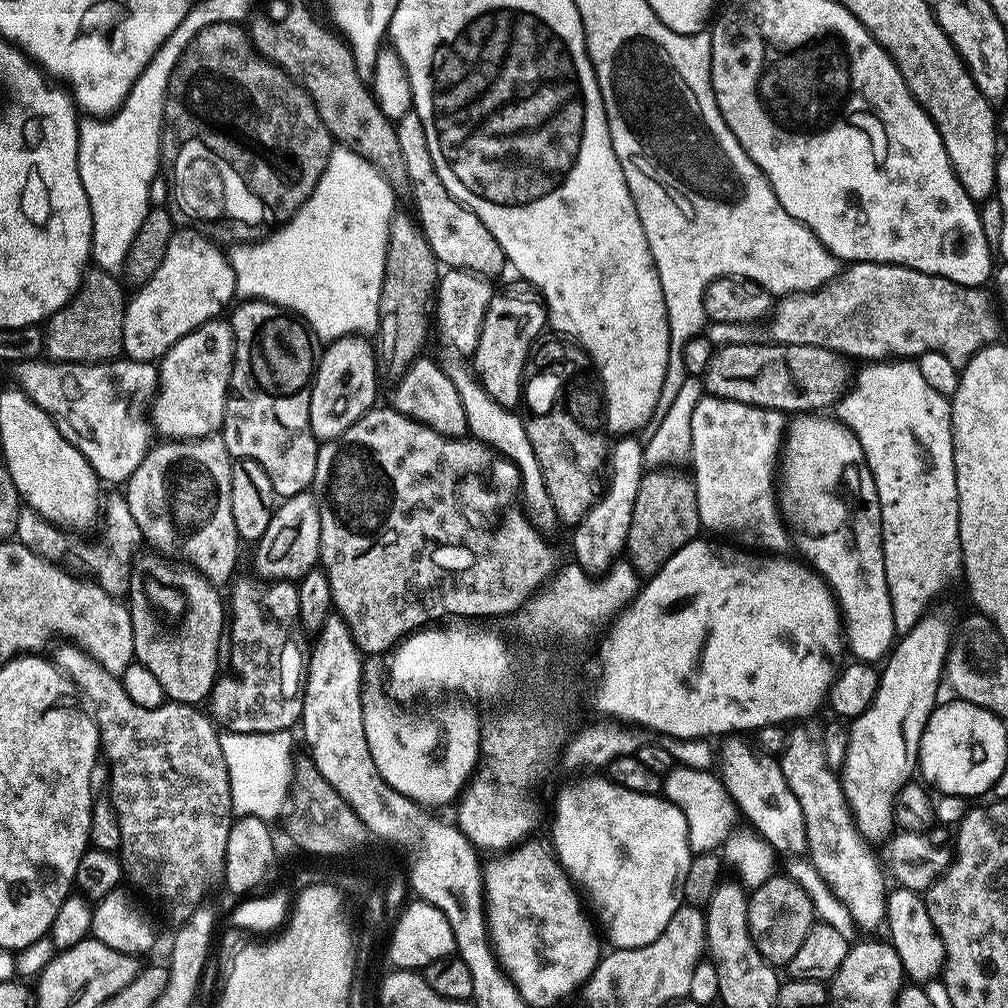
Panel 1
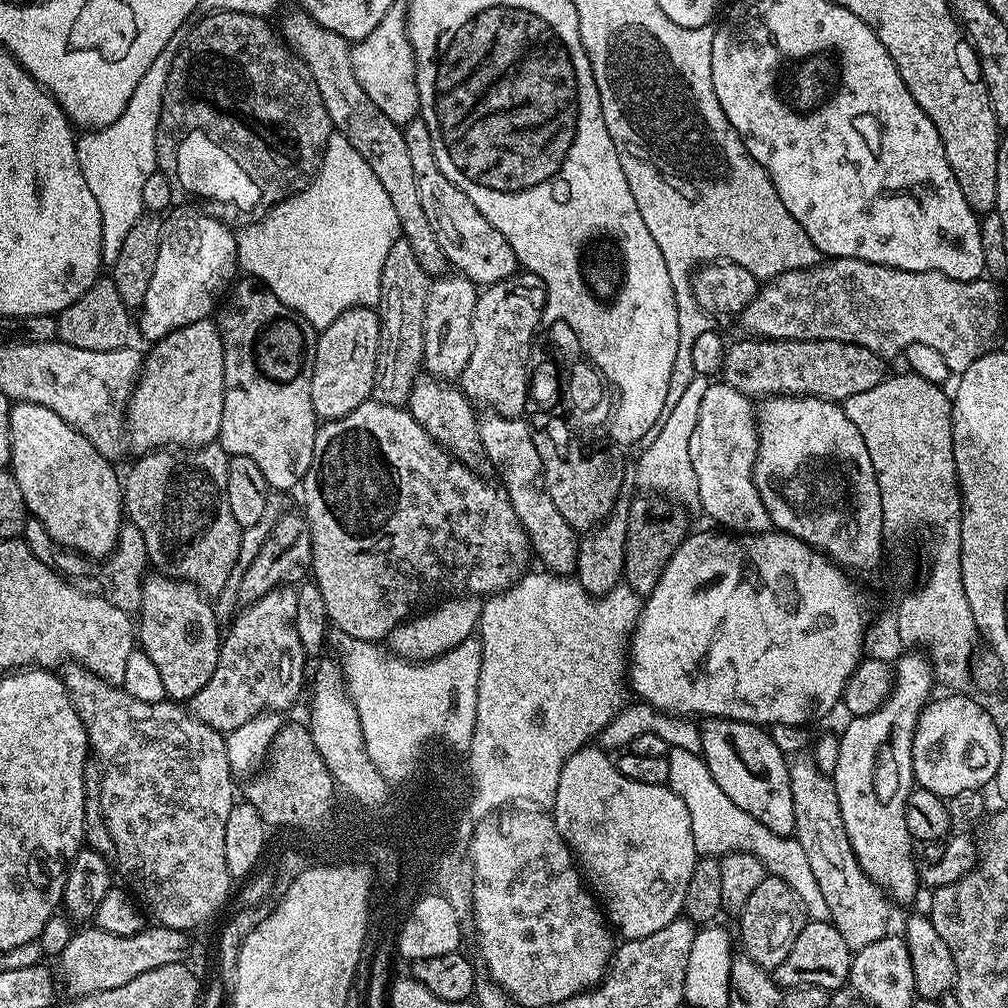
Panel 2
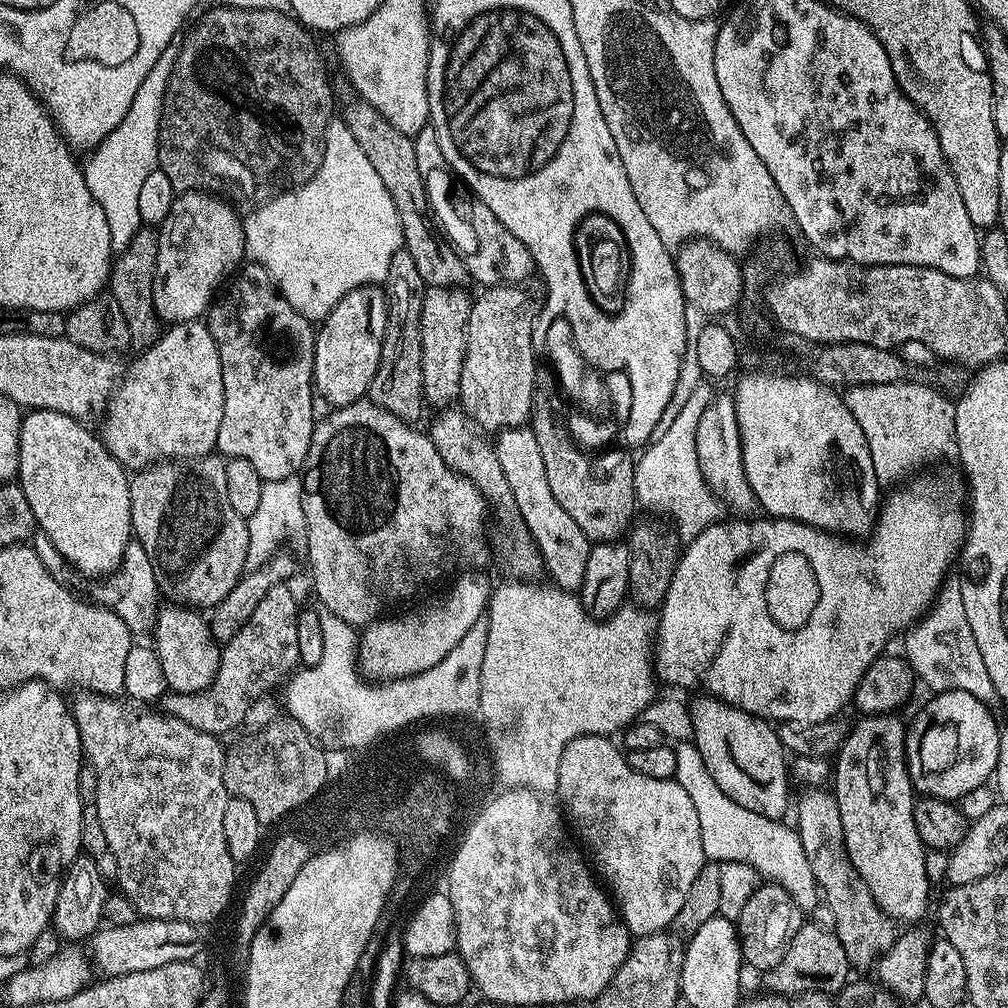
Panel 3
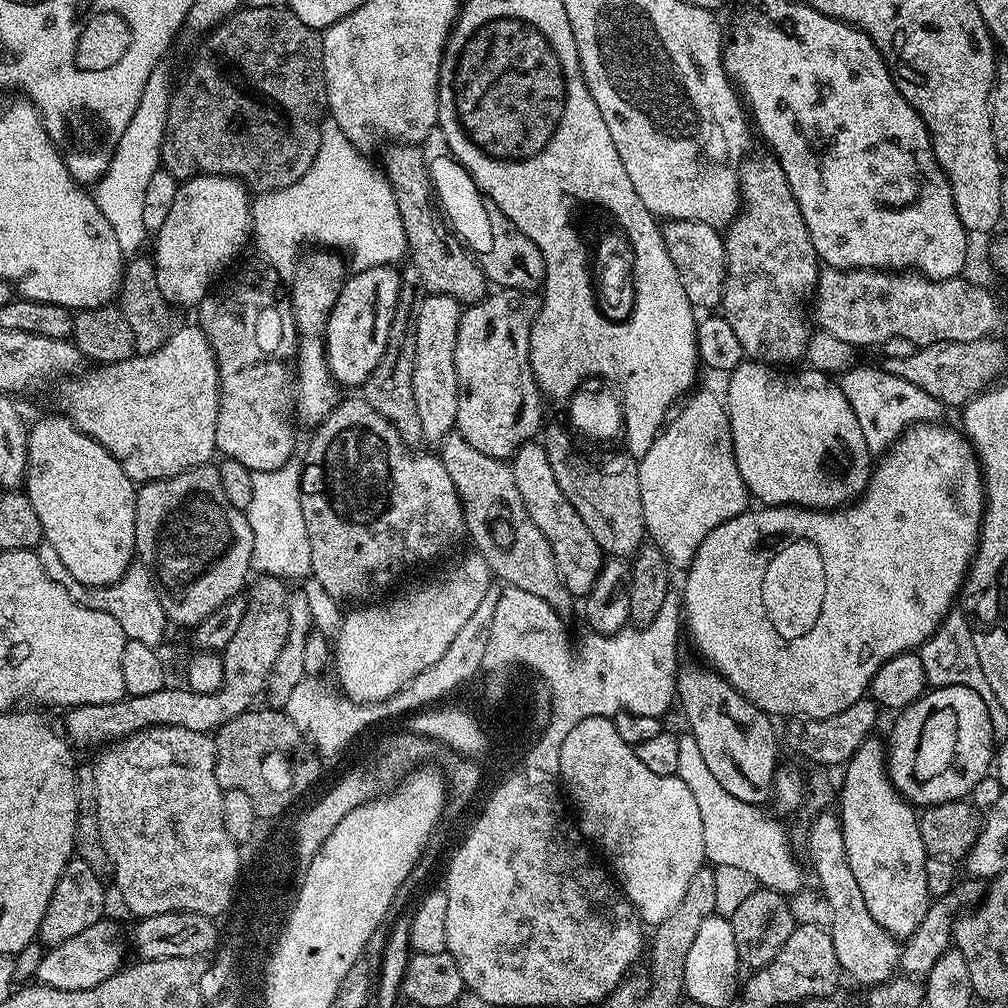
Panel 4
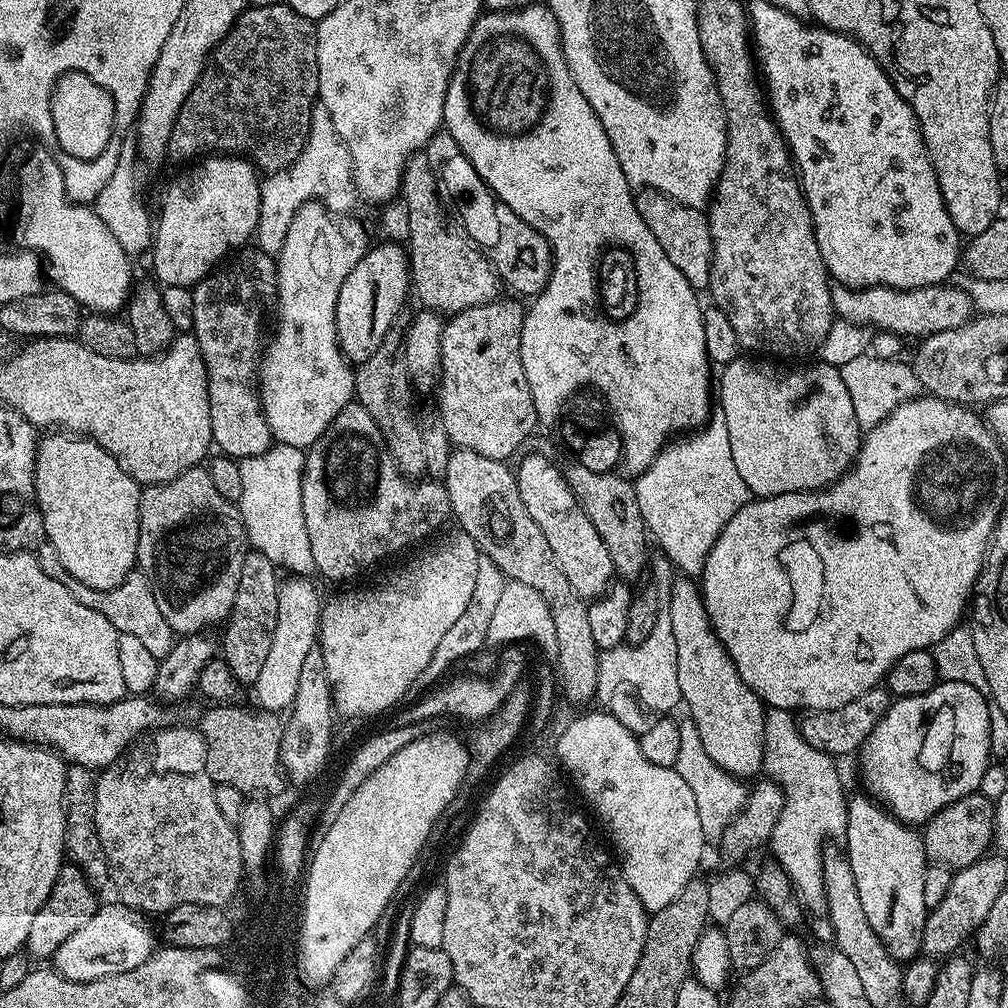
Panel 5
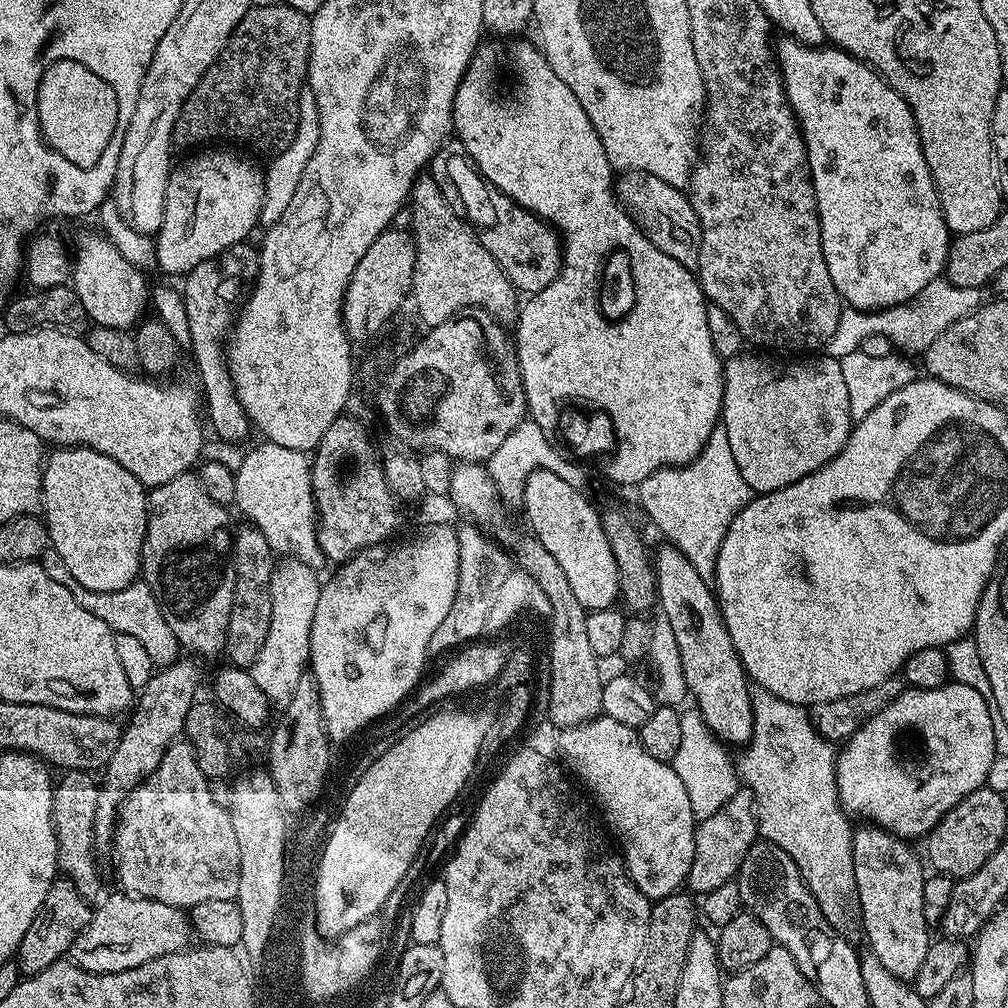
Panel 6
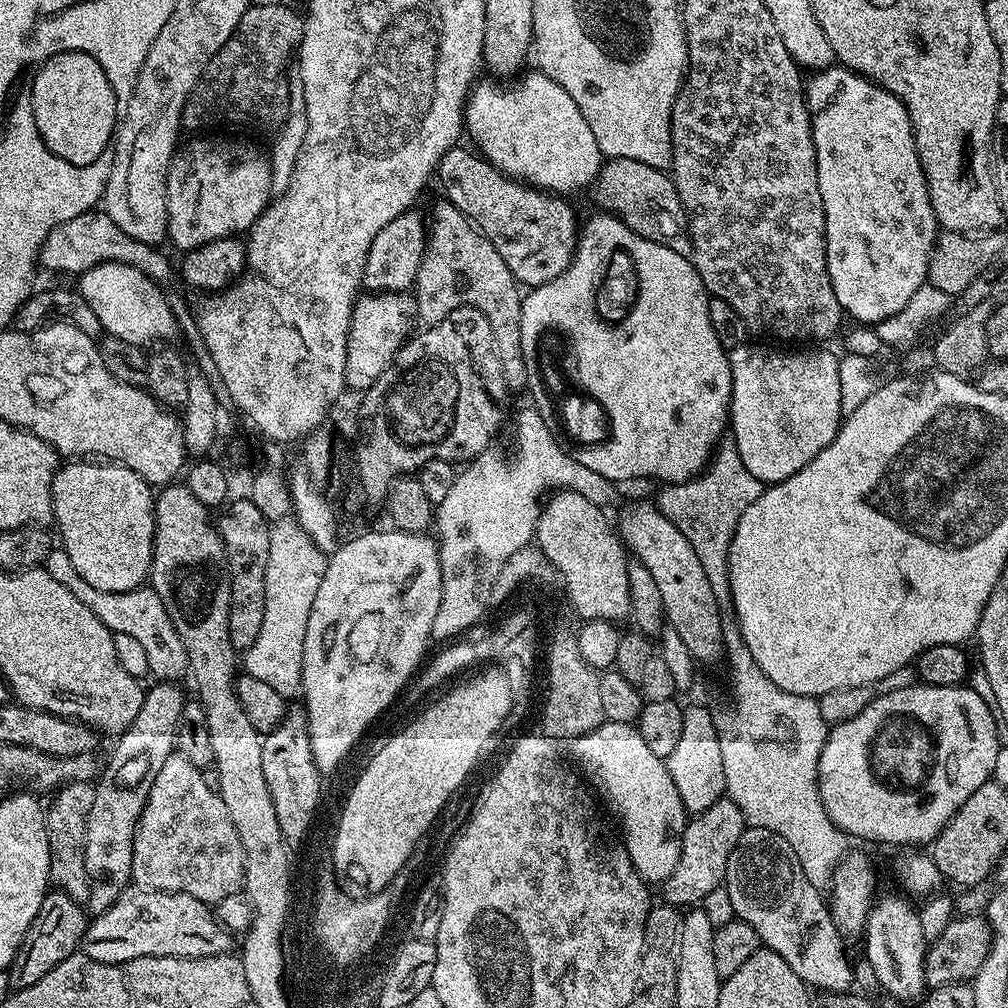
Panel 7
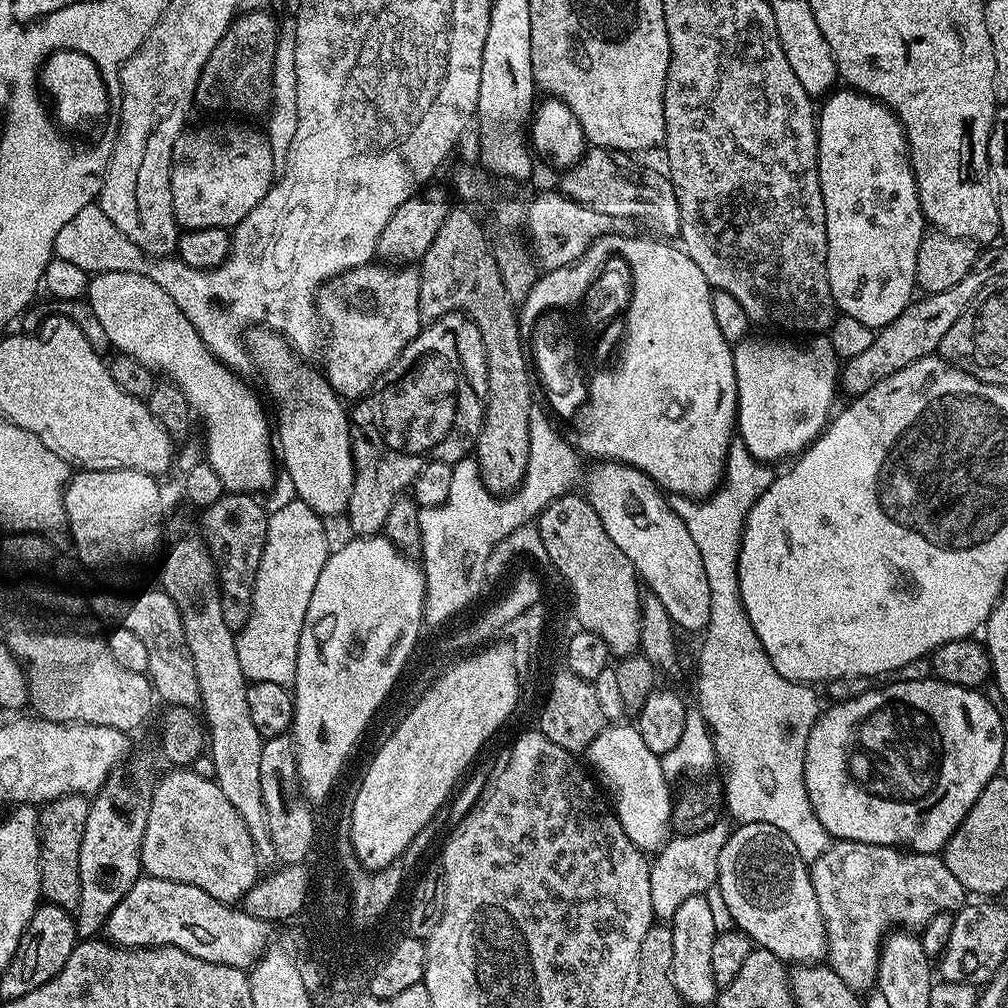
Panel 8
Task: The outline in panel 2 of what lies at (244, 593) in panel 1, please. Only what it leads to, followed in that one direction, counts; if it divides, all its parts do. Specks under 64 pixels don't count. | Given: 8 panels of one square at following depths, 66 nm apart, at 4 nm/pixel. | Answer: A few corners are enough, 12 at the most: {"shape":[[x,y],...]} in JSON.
{"shape":[[296,588],[233,619],[210,682],[187,701],[227,734],[299,698]]}

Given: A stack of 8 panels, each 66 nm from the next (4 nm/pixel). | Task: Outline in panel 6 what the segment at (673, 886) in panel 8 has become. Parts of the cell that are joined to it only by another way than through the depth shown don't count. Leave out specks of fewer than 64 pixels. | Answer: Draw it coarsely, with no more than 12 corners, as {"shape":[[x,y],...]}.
{"shape":[[739,787],[699,821],[686,881],[703,896],[737,875],[758,835],[753,792]]}

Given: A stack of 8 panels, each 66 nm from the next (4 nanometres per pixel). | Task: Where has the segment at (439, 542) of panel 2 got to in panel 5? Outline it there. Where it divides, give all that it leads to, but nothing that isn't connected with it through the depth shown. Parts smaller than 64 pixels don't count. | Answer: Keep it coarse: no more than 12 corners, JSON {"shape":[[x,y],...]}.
{"shape":[[347,404],[307,449],[316,572],[352,580],[452,511]]}

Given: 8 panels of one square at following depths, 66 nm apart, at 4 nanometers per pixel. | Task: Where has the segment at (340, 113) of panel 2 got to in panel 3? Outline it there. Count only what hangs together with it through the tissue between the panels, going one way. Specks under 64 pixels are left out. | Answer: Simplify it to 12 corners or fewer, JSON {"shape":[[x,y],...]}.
{"shape":[[370,102],[344,104],[394,198],[404,247],[428,288],[459,288],[464,260],[430,219],[413,137]]}

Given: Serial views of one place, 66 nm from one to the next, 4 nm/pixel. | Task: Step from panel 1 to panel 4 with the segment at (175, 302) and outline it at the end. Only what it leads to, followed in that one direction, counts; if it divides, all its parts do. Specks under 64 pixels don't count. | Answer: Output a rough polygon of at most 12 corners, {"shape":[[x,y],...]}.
{"shape":[[183,181],[154,234],[158,290],[199,305],[249,243],[244,181]]}

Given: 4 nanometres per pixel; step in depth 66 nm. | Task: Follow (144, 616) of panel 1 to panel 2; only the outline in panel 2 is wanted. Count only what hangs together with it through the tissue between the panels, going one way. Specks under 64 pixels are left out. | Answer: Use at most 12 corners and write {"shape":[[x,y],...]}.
{"shape":[[145,575],[138,644],[169,701],[218,666],[222,626],[205,593]]}

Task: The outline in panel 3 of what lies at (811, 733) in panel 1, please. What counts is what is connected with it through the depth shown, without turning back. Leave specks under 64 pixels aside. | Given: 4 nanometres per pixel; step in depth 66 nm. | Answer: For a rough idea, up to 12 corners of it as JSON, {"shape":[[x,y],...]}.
{"shape":[[809,787],[794,827],[853,969],[890,950],[897,925],[874,902],[831,791]]}

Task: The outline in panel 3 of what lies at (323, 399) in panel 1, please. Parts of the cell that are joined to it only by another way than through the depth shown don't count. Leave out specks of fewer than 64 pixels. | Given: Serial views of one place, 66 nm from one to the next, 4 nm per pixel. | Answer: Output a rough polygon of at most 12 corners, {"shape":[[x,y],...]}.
{"shape":[[367,284],[315,329],[312,379],[332,408],[367,397],[388,298]]}

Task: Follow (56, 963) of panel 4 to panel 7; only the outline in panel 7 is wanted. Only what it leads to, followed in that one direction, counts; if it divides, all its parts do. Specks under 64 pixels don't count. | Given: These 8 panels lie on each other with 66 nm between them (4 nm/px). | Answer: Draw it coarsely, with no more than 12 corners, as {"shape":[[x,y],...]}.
{"shape":[[129,887],[83,955],[223,956],[233,937],[189,892]]}

